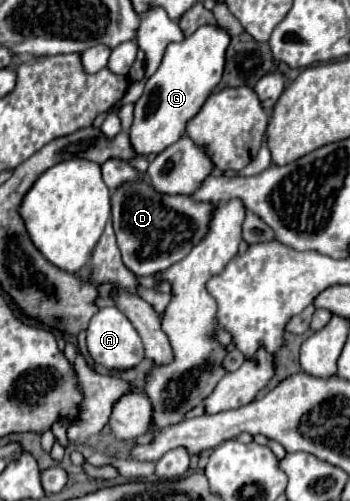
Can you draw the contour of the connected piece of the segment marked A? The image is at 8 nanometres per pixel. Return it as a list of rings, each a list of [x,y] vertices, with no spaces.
[[[103,307],[93,315],[87,329],[87,351],[95,363],[107,369],[129,369],[139,365],[145,357],[141,337],[137,335],[133,323],[129,323],[129,317],[117,307]]]

